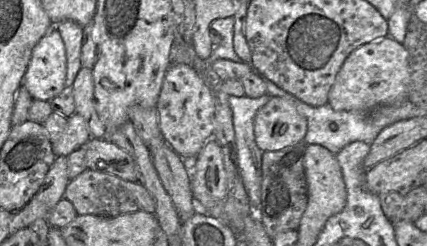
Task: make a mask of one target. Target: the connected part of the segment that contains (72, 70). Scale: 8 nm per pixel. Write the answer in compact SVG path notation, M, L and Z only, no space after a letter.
M66 20L54 25L60 33L65 45L67 71L66 87L72 86L73 82L82 68L81 47L83 41L83 27L74 21Z

